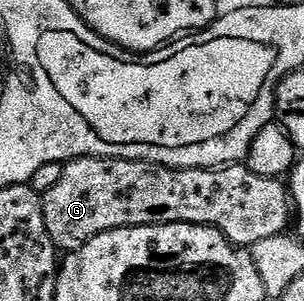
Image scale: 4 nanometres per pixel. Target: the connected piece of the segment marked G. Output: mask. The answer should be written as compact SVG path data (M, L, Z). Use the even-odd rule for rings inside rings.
M76 157L73 161L65 162L62 165L60 179L48 191L41 194L42 218L44 227L52 239L52 243L62 251L73 251L79 249L85 241L91 241L96 235L107 233L113 229L131 229L141 225L175 225L176 222L188 223L189 225L206 225L210 229L223 234L227 241L235 247L249 247L260 243L260 239L272 239L283 232L282 224L286 221L286 209L288 213L288 201L286 189L281 180L264 175L256 175L245 164L235 163L217 169L169 169L166 165L153 165L147 161L124 161L117 157Z

